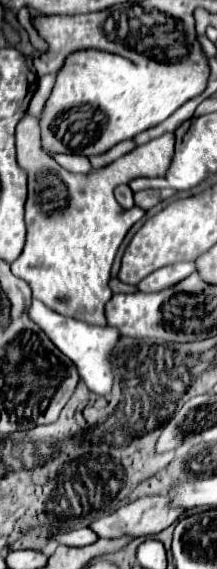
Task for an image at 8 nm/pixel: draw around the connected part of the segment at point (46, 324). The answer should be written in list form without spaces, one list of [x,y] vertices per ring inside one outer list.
[[[37,299],[31,301],[31,307],[29,307],[27,315],[29,315],[31,321],[35,321],[45,331],[45,335],[55,343],[55,347],[77,365],[81,379],[87,383],[87,387],[93,393],[103,395],[103,393],[109,393],[111,391],[113,373],[111,373],[109,355],[111,355],[111,351],[115,347],[115,341],[119,339],[119,331],[117,329],[113,329],[109,325],[105,325],[105,327],[87,325],[83,321],[77,321],[77,319],[71,319],[71,317],[65,317],[65,315],[59,315],[53,309],[45,307]]]

